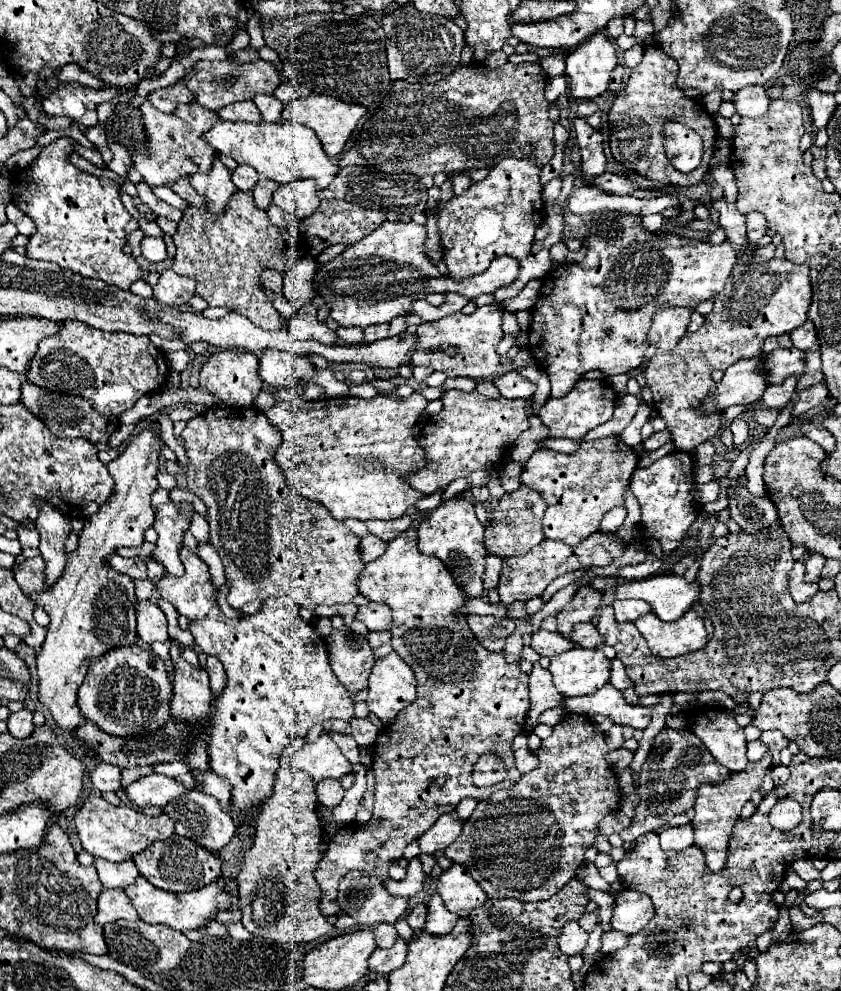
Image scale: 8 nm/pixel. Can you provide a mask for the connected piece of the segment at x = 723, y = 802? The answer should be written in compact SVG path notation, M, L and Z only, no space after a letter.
M756 762L756 764L748 764L742 772L732 774L732 780L726 780L724 784L702 784L702 788L698 788L696 804L694 804L696 816L692 820L694 844L704 852L706 866L712 872L720 872L720 870L726 868L726 862L728 862L728 840L730 840L732 828L740 820L742 806L760 788L764 772L766 772L766 768L762 766L762 762Z

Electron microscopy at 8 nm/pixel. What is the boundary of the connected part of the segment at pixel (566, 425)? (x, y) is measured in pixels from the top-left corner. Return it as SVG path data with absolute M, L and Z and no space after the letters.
M580 380L566 396L562 398L550 398L538 412L544 426L548 428L548 436L552 438L570 438L570 440L582 440L588 430L596 428L598 424L604 424L612 418L616 406L616 394L604 380Z

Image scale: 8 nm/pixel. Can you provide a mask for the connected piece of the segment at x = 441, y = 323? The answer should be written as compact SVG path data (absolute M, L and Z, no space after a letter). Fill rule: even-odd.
M488 304L476 308L472 314L450 314L440 318L438 322L420 324L416 330L416 348L410 354L412 366L434 366L442 368L448 376L468 376L474 380L488 380L494 378L500 368L500 356L496 352L496 346L502 332L502 306L500 304ZM442 342L456 348L456 354L450 356L442 350Z

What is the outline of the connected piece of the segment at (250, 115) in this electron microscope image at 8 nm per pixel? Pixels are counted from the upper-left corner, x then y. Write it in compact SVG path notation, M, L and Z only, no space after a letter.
M252 100L230 104L224 110L218 110L218 116L222 120L230 120L230 122L256 122L256 124L262 122L260 110L256 108L256 104Z

